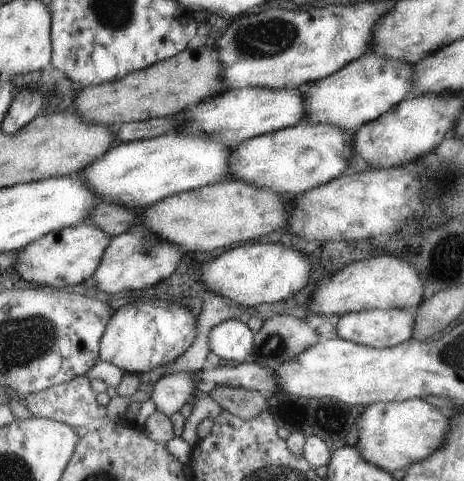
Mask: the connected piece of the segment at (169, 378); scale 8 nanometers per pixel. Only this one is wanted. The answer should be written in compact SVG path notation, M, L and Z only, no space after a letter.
M181 371L159 377L152 386L149 398L156 411L168 417L177 412L187 397L194 394L195 373Z

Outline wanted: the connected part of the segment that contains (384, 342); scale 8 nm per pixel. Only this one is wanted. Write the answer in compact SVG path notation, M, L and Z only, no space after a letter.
M365 309L341 315L336 336L360 345L382 349L411 338L414 316L398 309Z

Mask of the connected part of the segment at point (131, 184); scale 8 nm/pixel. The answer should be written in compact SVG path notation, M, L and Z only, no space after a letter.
M165 133L111 147L82 170L82 179L101 199L109 199L134 211L141 210L166 196L226 178L231 154L231 147L209 137Z

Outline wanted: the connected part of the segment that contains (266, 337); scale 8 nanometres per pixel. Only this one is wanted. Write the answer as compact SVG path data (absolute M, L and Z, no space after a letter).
M291 316L265 319L252 339L254 343L248 361L271 371L321 340L304 319Z

